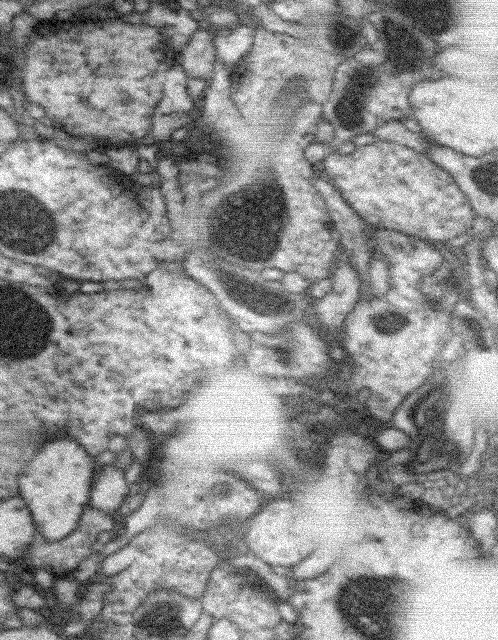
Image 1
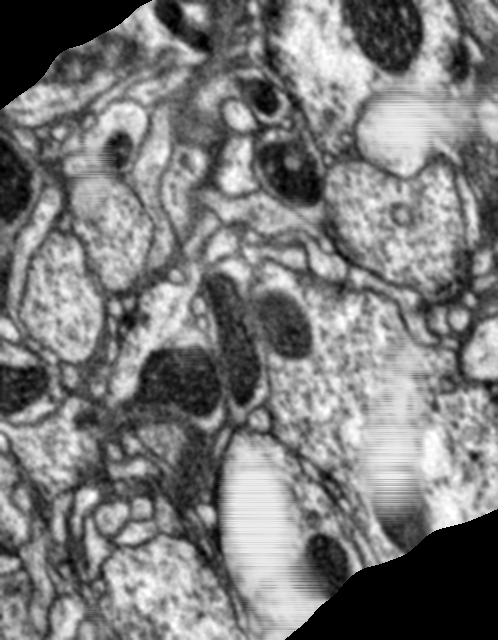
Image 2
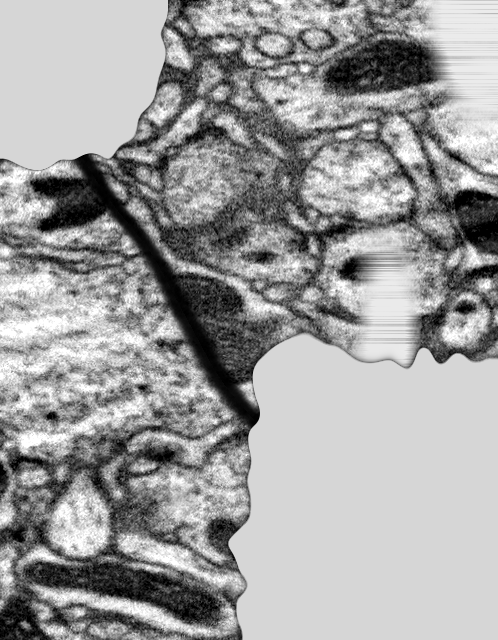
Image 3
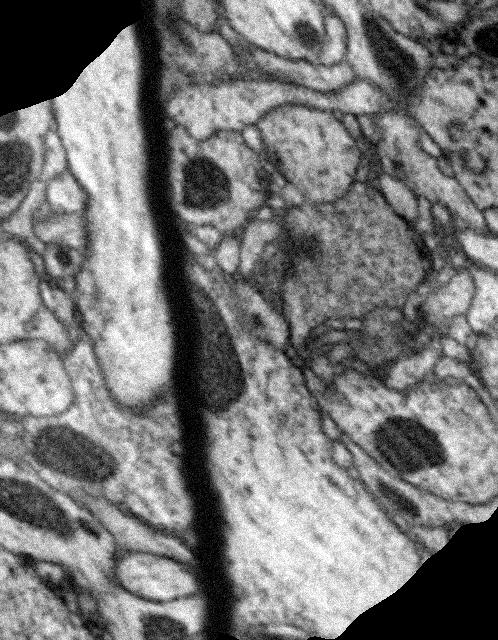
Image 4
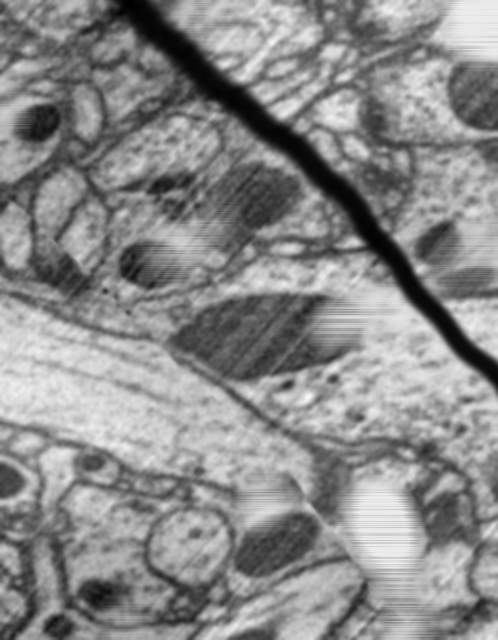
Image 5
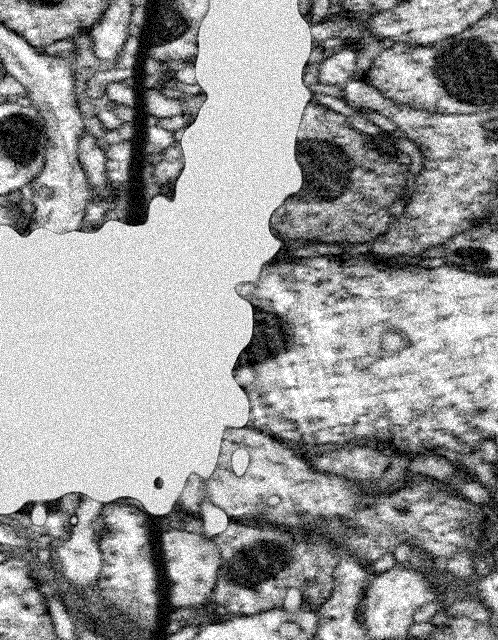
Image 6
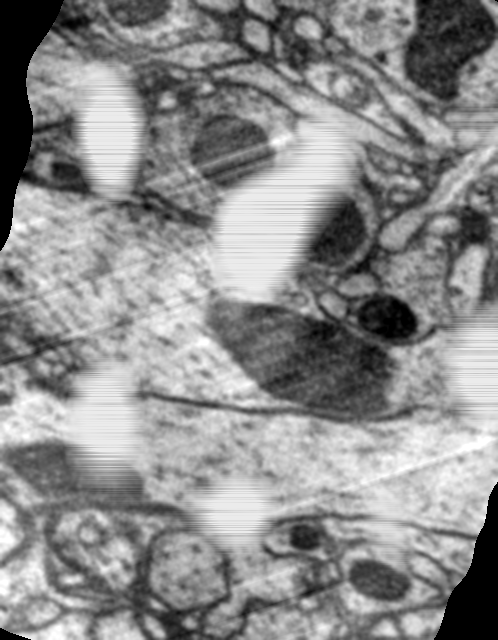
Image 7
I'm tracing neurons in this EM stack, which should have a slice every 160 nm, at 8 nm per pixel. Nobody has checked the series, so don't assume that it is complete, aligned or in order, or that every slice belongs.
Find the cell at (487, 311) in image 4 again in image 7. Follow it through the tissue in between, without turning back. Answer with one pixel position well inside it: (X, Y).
(255, 34)

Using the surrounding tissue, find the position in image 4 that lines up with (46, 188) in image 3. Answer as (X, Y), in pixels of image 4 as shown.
(440, 464)

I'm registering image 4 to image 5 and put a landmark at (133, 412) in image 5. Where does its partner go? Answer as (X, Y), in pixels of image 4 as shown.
(131, 267)

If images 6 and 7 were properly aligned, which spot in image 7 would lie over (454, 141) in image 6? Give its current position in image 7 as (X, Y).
(129, 67)

